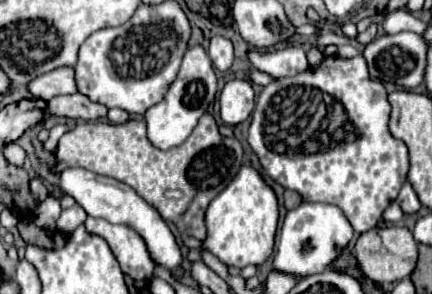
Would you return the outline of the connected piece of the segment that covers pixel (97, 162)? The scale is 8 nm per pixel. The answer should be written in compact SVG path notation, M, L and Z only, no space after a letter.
M209 112L201 116L193 134L181 146L171 150L159 150L147 140L143 120L129 120L125 124L79 122L73 130L61 136L57 146L57 170L81 166L129 184L163 216L163 220L173 222L183 236L193 236L197 240L207 238L205 210L239 172L241 160L241 144L235 138L223 138Z

